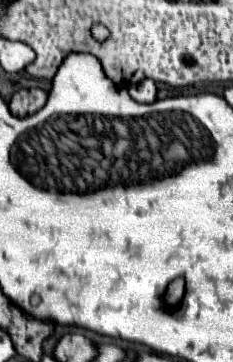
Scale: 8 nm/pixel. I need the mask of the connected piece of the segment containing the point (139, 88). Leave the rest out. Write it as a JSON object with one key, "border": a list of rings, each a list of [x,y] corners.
{"border":[[[144,79],[128,89],[130,97],[138,103],[154,103],[156,101],[156,83],[152,79]]]}

